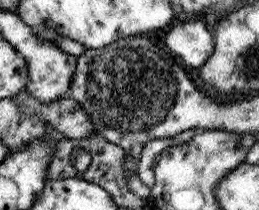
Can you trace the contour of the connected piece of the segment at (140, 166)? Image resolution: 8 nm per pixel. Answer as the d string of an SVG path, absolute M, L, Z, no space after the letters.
M184 130L184 132L180 132L180 134L176 134L176 136L170 136L170 138L148 140L141 148L140 156L137 160L137 177L141 180L141 183L150 188L154 180L153 164L155 158L160 153L164 153L167 148L185 144L188 140L191 140L195 134L195 130Z

